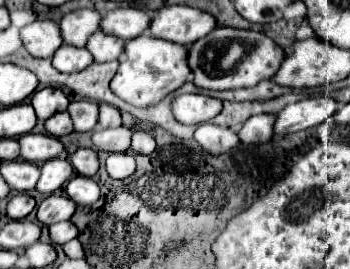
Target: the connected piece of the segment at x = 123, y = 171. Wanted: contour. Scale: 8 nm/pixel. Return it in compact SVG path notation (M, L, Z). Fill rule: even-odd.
M131 152L111 154L107 158L107 172L111 178L127 178L135 172L135 156Z

